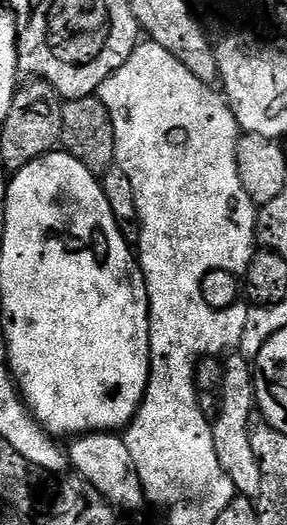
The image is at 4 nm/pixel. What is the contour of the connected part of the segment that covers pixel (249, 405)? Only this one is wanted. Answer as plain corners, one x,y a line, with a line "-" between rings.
239,352
231,353
225,359
222,368
222,393
220,397
222,403
218,409
218,415
212,420
216,460
220,460
220,468
224,468
228,480
232,480
235,491
241,497
251,500
257,499
262,477
258,461
250,447
250,419
256,414
254,372
251,359
245,358

